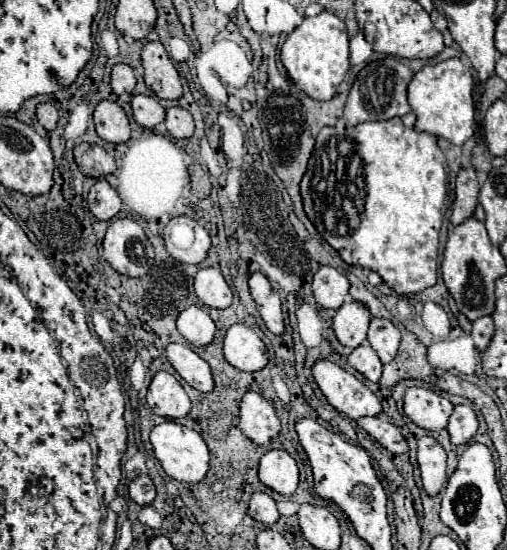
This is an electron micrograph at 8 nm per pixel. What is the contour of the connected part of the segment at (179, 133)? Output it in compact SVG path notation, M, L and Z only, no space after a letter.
M167 107L165 109L165 127L169 131L171 137L175 139L187 139L193 135L193 117L189 115L189 111L181 109L181 107Z

